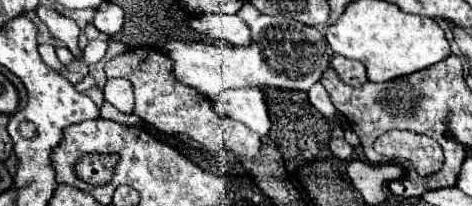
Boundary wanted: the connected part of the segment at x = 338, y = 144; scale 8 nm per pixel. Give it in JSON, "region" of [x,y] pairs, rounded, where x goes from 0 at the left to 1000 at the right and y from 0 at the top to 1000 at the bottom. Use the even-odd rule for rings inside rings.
{"region":[[[703,665],[703,675],[699,675],[699,733],[703,733],[716,772],[742,782],[750,723],[746,723],[746,714],[725,675],[725,665]]]}

